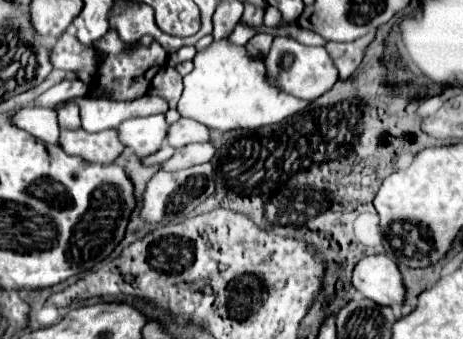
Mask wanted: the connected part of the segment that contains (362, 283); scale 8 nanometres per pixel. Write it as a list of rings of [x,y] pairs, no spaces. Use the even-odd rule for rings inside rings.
[[[365,256],[353,268],[353,286],[369,300],[377,304],[403,304],[405,288],[397,264],[385,256]]]

